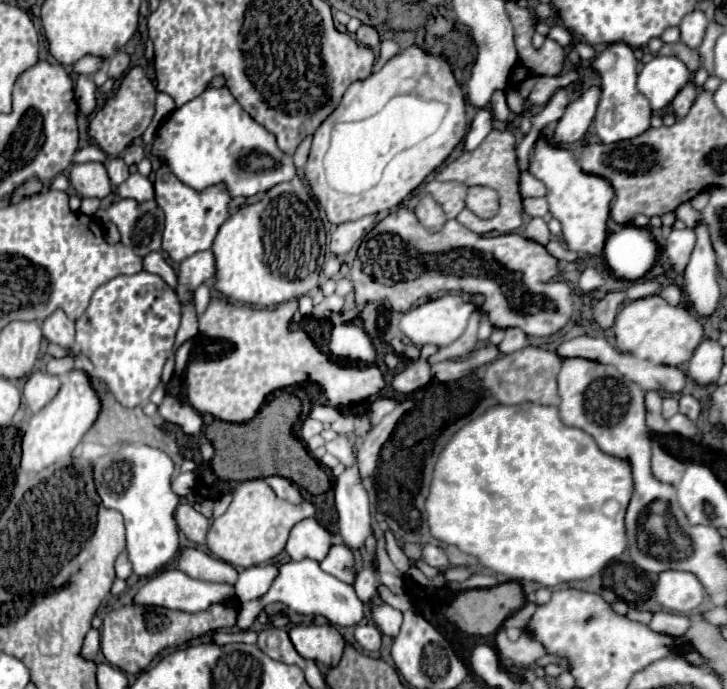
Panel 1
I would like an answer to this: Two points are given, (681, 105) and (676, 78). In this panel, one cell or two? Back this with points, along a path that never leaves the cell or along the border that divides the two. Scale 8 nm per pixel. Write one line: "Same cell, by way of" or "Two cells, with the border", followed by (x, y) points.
Two cells, with the border (671, 105), (672, 100), (674, 100), (674, 98), (677, 96), (677, 93), (680, 92), (680, 90), (684, 88), (685, 85), (688, 85), (692, 81)

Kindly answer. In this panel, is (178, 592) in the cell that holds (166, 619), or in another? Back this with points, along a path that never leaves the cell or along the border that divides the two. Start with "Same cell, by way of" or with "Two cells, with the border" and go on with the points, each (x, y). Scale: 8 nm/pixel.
Two cells, with the border (129, 601), (140, 606), (159, 606), (170, 610), (194, 613), (207, 611), (215, 603), (232, 602), (236, 597)

